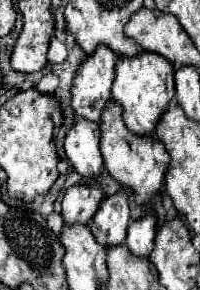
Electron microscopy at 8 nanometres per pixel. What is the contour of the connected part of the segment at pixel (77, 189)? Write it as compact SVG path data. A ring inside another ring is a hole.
M77 184L67 188L63 196L63 220L67 224L89 222L95 216L103 198L105 194L99 184Z

